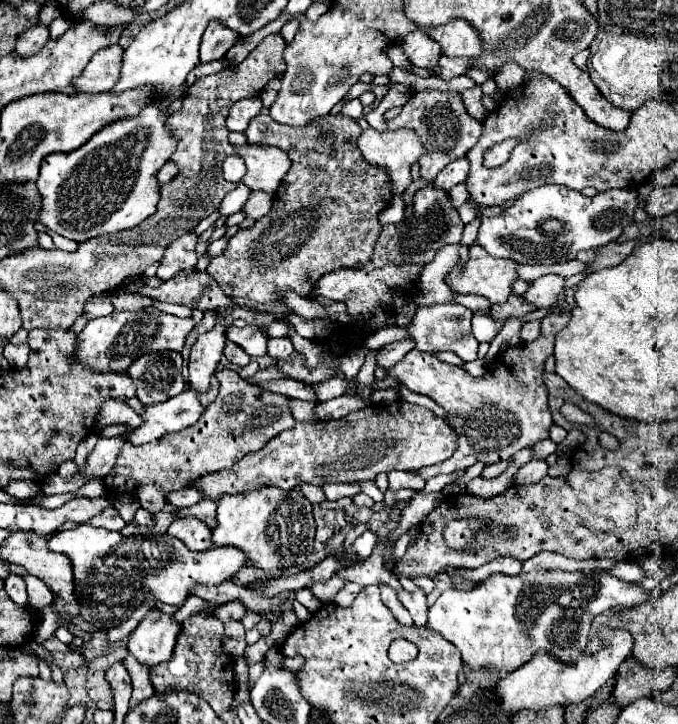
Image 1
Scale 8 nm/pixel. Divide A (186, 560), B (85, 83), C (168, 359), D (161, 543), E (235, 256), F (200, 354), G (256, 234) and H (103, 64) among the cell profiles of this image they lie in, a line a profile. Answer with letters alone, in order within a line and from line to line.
A D
B H
C
E G
F

